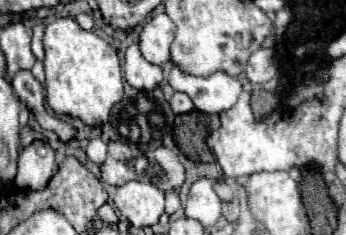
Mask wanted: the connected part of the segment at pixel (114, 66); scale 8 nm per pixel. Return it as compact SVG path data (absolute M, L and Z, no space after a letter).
M54 18L44 30L44 68L46 68L46 100L56 114L80 118L88 126L102 126L110 116L110 108L122 100L122 68L116 50L94 32L82 30L74 18Z

